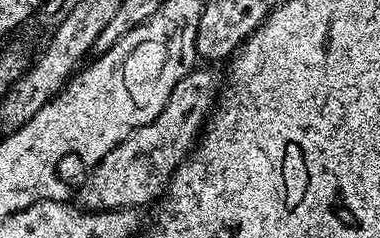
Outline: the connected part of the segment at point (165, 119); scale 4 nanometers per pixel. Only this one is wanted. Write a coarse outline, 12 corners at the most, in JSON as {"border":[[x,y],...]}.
{"border":[[185,75],[152,122],[97,160],[88,211],[142,209],[194,150],[219,95]]}

